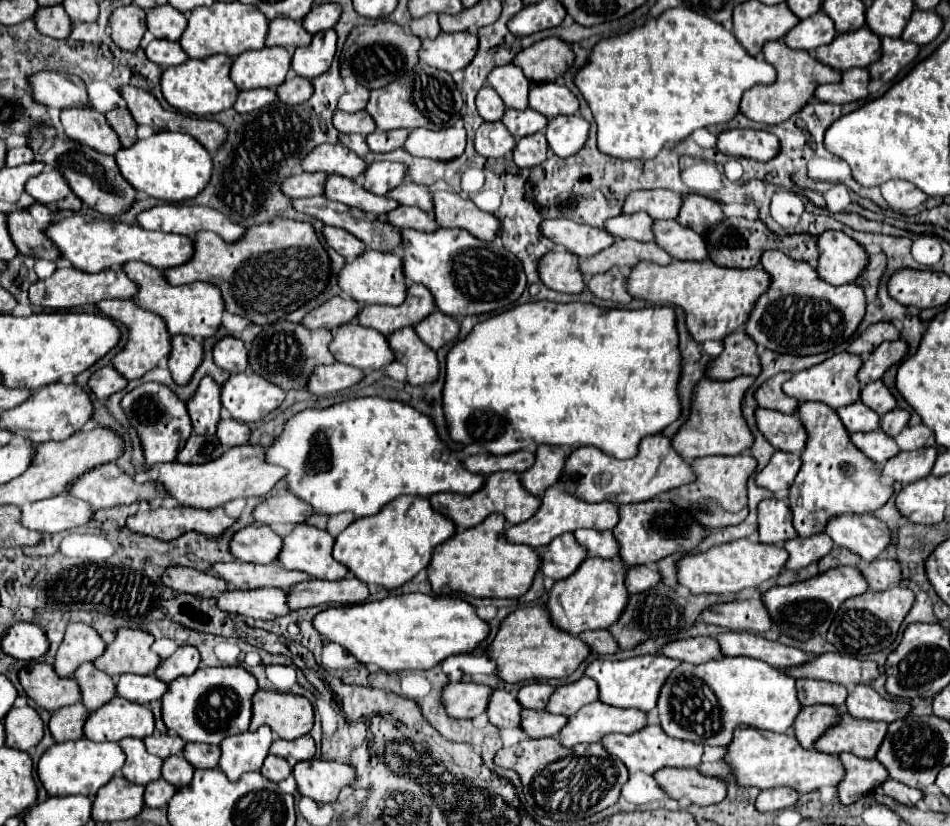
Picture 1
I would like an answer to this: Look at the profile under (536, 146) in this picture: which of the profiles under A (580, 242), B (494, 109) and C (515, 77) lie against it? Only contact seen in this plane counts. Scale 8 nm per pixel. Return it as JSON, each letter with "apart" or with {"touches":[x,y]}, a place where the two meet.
{"A":"apart","B":"apart","C":"apart"}

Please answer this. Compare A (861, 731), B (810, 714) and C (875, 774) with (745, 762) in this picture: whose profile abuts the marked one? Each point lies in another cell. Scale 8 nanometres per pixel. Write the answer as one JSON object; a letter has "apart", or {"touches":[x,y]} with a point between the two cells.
{"A":{"touches":[825,752]},"B":{"touches":[798,742]},"C":{"touches":[843,769]}}

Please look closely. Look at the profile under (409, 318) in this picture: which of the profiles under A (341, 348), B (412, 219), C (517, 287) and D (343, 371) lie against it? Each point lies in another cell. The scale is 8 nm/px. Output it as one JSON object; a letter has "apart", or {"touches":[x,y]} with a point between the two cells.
{"A":{"touches":[370,327]},"B":"apart","C":{"touches":[427,290]},"D":"apart"}

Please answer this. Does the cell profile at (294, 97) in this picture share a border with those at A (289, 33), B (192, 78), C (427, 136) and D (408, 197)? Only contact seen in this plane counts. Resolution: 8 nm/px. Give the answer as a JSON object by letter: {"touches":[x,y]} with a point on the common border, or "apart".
{"A":"apart","B":"apart","C":"apart","D":"apart"}

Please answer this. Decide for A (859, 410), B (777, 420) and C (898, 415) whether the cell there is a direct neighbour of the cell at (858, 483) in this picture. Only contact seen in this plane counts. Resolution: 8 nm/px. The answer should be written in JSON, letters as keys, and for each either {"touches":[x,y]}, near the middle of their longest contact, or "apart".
{"A":{"touches":[841,421]},"B":{"touches":[804,429]},"C":"apart"}

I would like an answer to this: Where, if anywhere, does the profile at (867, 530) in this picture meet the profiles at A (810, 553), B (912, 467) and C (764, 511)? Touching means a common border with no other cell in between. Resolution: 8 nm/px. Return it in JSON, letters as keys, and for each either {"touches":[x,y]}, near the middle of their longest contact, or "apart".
{"A":{"touches":[830,537]},"B":"apart","C":"apart"}

